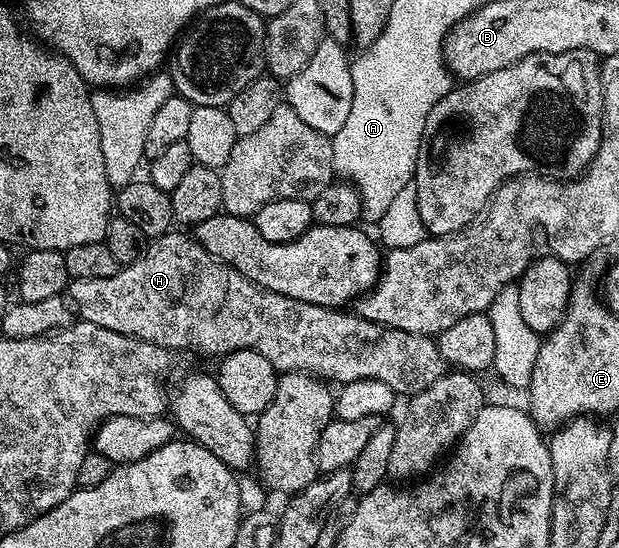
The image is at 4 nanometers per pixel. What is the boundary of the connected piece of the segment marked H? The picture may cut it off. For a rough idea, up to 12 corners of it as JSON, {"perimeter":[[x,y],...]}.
{"perimeter":[[172,229],[111,277],[84,323],[172,353],[256,351],[279,373],[445,374],[432,336],[266,291]]}

